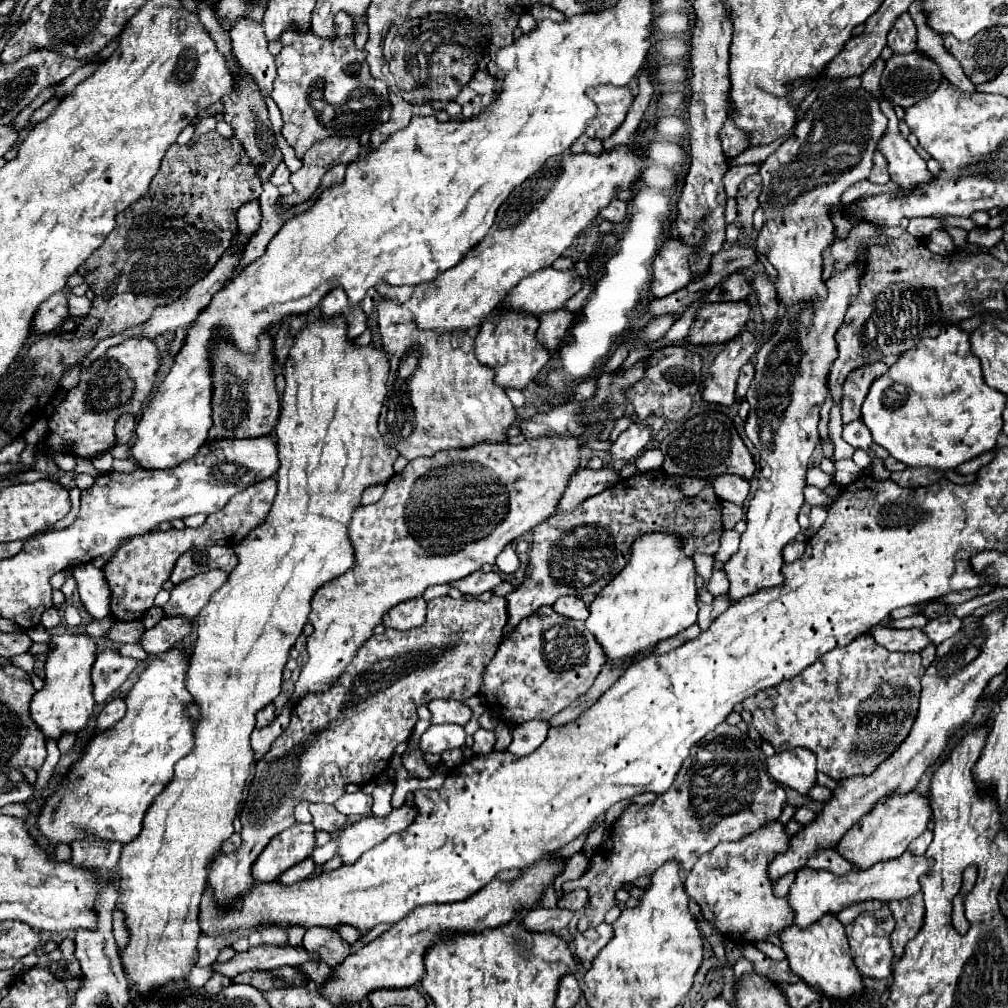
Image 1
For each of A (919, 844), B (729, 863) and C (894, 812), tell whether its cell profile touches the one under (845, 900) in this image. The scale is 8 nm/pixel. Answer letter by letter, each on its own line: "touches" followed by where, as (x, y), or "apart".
A: touches (914, 853)
B: touches (791, 910)
C: touches (884, 860)

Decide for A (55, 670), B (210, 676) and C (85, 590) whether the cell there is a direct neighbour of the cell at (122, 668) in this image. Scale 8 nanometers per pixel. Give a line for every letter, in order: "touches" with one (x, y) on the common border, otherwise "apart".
A: touches (91, 681)
B: apart
C: apart

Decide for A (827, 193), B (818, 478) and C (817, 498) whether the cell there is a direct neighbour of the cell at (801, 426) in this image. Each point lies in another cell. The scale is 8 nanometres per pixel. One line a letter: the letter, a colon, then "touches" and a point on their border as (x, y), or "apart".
A: touches (812, 298)
B: touches (805, 476)
C: touches (803, 493)

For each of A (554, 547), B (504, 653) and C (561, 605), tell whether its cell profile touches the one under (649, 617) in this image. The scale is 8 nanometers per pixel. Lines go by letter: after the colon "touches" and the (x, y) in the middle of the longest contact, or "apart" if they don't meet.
A: touches (638, 538)
B: touches (596, 642)
C: touches (588, 615)

